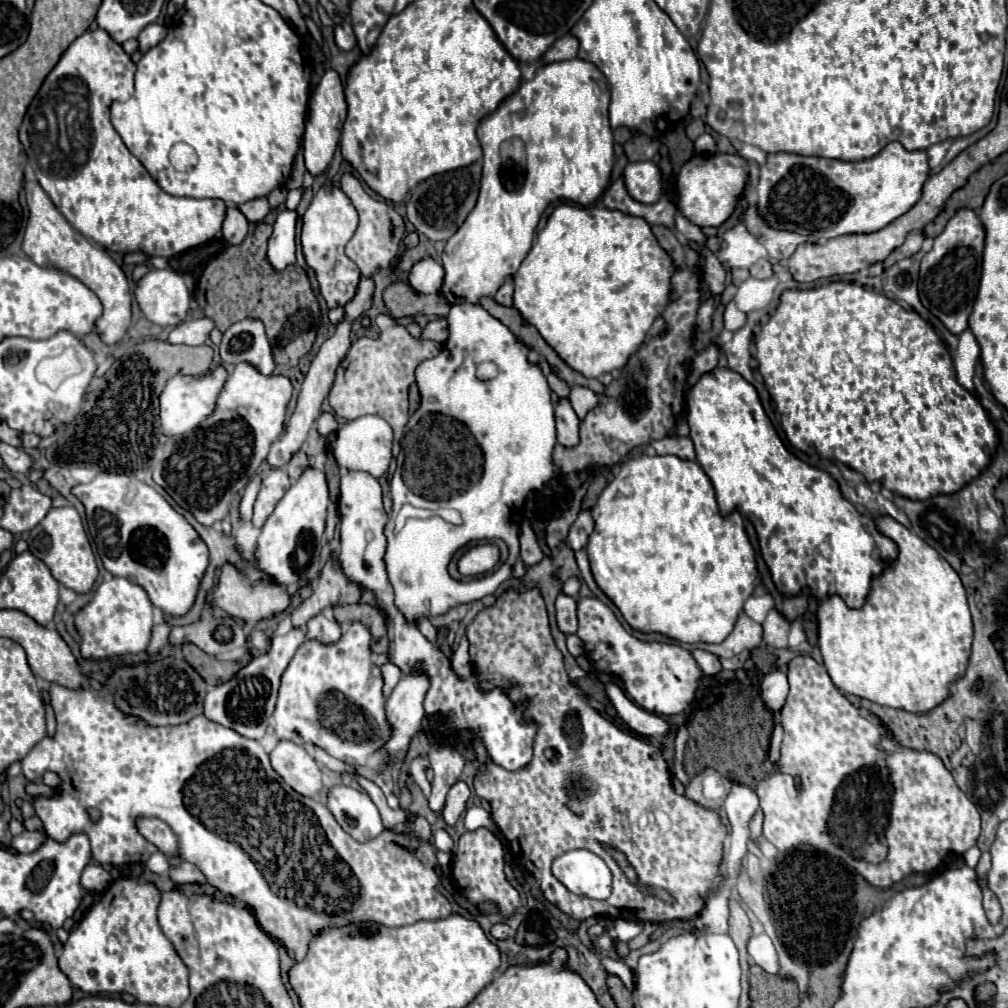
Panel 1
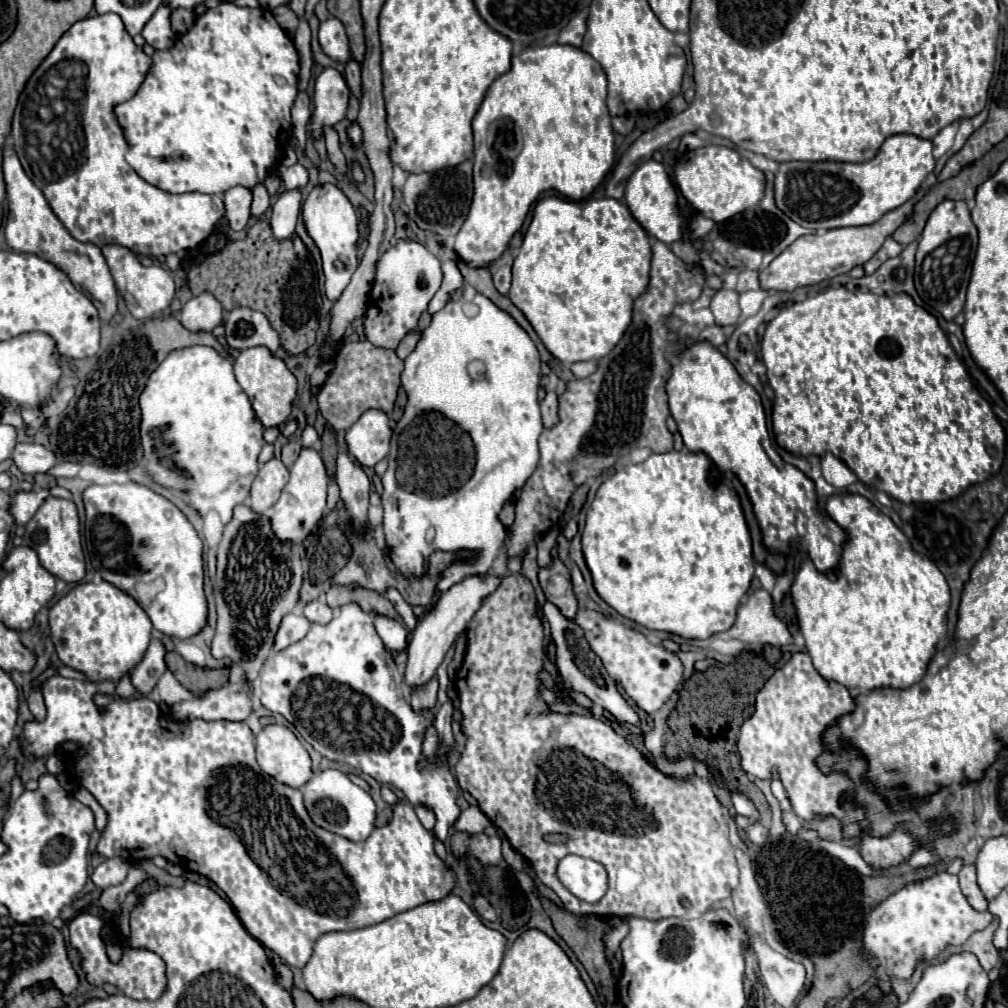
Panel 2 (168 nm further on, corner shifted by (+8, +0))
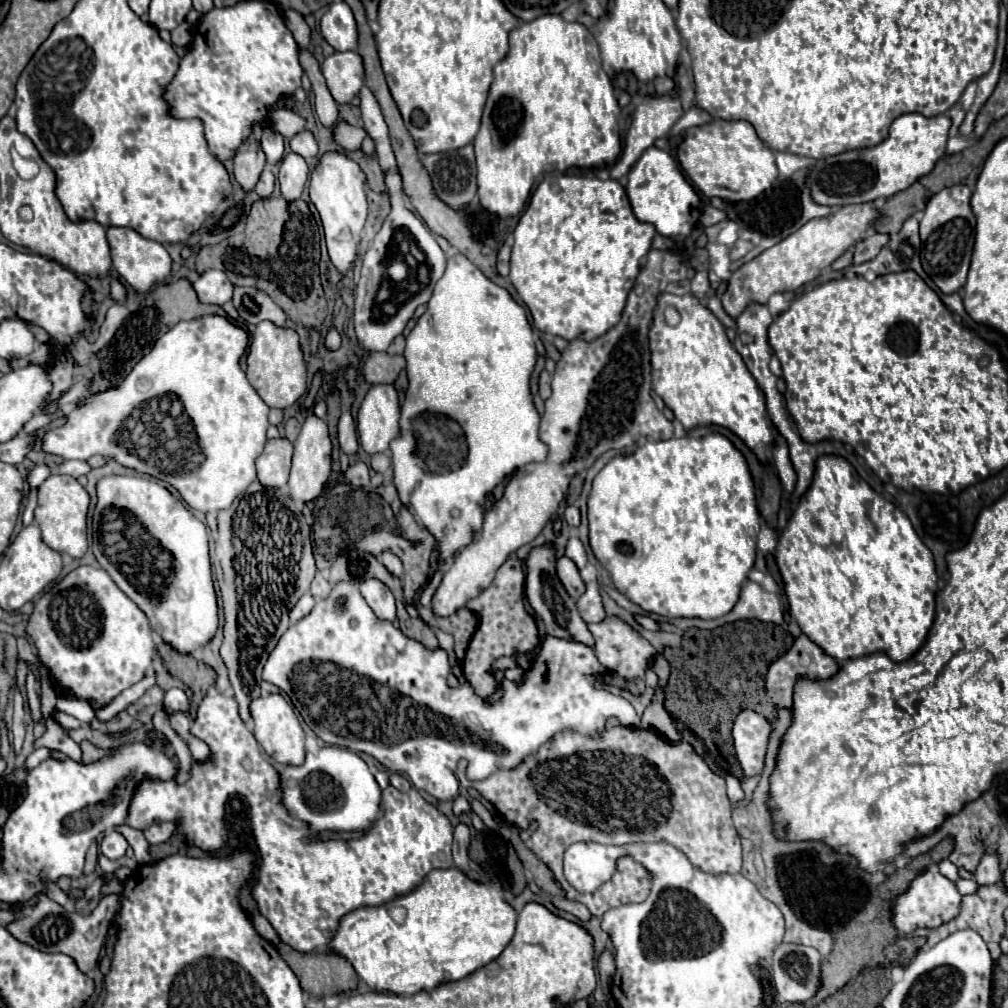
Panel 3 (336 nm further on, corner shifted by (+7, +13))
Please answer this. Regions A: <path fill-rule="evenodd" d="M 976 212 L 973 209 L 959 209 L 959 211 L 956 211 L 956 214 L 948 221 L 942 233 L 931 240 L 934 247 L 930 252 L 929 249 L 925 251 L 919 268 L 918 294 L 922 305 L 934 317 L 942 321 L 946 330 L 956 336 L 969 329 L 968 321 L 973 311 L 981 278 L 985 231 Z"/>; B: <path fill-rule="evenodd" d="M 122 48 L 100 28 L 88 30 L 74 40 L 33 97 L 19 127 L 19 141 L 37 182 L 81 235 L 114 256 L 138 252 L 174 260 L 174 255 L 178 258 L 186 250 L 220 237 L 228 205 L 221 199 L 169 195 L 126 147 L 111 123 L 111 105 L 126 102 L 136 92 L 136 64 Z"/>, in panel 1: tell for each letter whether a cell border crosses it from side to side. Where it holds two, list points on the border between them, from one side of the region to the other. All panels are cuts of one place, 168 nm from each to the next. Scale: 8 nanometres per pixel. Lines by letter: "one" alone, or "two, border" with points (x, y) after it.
A: one
B: one

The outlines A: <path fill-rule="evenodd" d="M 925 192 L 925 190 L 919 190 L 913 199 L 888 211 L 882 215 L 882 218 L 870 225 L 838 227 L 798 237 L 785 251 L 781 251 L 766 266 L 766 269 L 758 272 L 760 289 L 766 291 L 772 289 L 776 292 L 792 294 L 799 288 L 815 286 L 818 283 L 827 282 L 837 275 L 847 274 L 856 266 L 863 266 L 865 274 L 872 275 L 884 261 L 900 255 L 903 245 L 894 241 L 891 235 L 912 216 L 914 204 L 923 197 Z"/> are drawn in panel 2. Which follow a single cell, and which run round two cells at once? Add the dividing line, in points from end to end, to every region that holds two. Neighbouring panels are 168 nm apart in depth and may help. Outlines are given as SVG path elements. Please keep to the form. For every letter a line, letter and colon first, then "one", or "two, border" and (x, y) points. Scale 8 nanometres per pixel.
A: two, border (890, 236), (876, 251), (863, 266)

